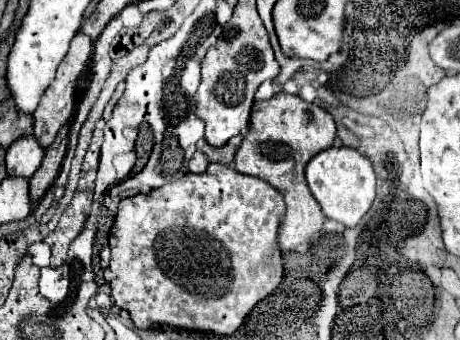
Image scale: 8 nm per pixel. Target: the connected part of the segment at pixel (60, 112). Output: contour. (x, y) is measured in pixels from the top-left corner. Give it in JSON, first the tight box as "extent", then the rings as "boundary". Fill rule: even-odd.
{"extent":[33,33,93,149],"boundary":[[[77,33],[75,39],[71,41],[69,53],[65,55],[63,63],[61,63],[59,69],[57,69],[57,75],[55,75],[51,87],[45,91],[45,95],[43,95],[43,99],[41,99],[39,107],[37,107],[37,111],[35,111],[35,115],[33,115],[33,137],[37,139],[37,143],[39,143],[43,149],[47,149],[47,147],[55,141],[59,129],[69,121],[69,117],[71,117],[71,113],[73,113],[75,83],[77,83],[77,77],[79,77],[79,73],[83,71],[85,63],[87,63],[89,57],[91,57],[91,49],[93,49],[91,39],[87,39],[87,35],[83,35],[83,33]]]}

